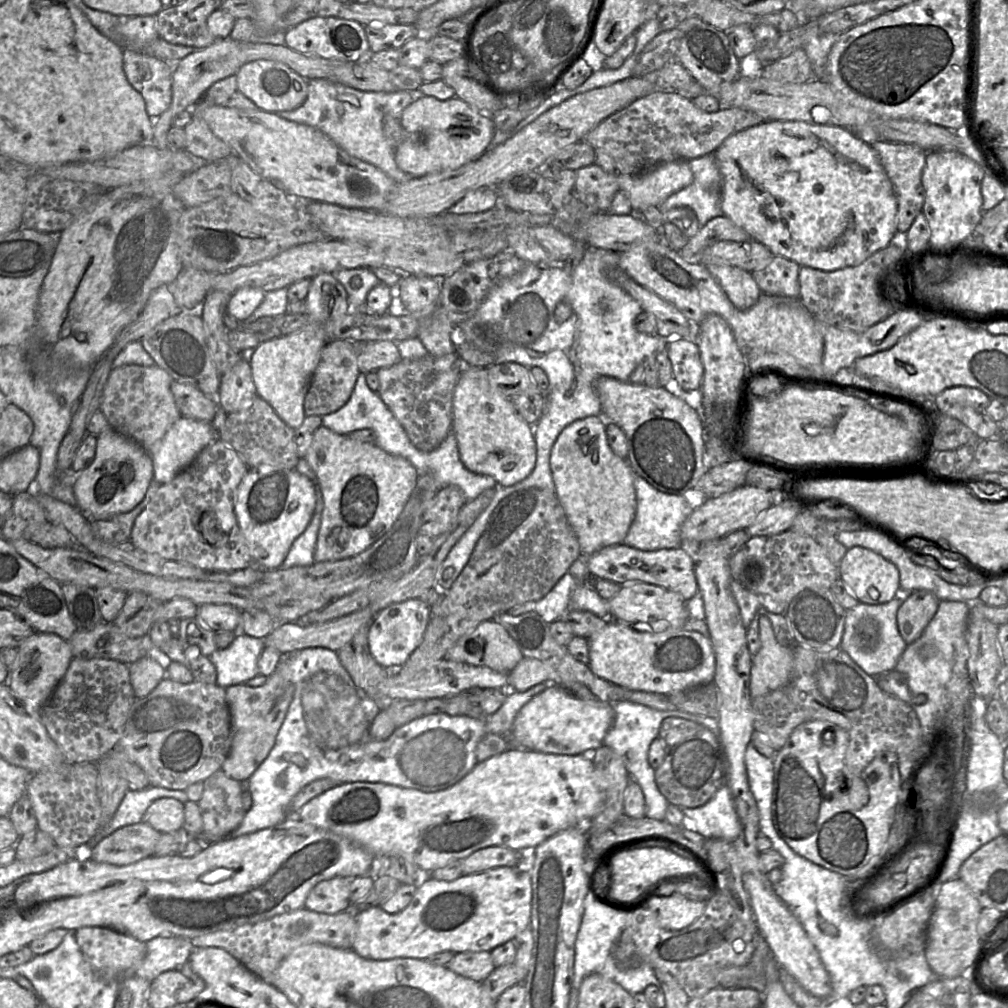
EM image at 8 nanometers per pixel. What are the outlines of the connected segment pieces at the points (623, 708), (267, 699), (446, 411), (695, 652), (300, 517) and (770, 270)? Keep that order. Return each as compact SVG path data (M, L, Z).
M628 700L612 703L614 722L604 737L603 745L611 748L624 761L630 780L639 784L645 798L645 816L655 820L665 820L668 800L659 791L655 781L655 769L648 762L649 746L658 737L662 721L668 717L677 717L704 725L720 741L719 723L710 717L694 715L681 710L660 711Z
M282 655L277 668L263 685L251 687L246 684L236 684L227 687L225 692L231 717L232 745L221 766L221 771L234 780L245 781L250 778L273 748L293 698L294 686L291 682L288 656Z
M453 352L441 357L428 354L418 359L402 359L397 364L376 371L379 379L377 393L418 450L435 450L450 433L453 392L463 365Z
M609 619L587 642L590 670L598 677L629 690L669 695L714 681L712 642L709 636L698 632L684 628L652 632L640 625Z
M270 465L250 468L237 489L234 512L253 565L265 570L280 568L292 543L310 523L315 507L314 483L296 469Z
M774 256L769 265L753 271L752 277L763 294L798 298L800 266L789 259Z

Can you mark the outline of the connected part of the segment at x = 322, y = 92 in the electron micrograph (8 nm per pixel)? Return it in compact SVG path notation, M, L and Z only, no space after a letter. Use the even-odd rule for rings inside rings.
M327 78L308 80L307 97L303 104L294 110L276 112L278 116L321 130L349 155L380 169L395 183L403 184L410 175L398 168L395 161L395 149L383 133L384 118L398 117L399 110L415 100L415 93L410 91L378 92L361 91ZM337 102L342 102L343 115L336 111Z

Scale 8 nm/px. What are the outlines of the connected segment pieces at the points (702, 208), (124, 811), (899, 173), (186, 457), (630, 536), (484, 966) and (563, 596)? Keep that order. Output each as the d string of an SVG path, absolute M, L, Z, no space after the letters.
M714 154L688 161L693 172L693 183L672 194L658 206L662 214L671 209L688 207L695 212L700 228L719 216L722 211L722 178Z
M152 786L143 790L129 790L110 822L103 828L100 828L94 839L77 847L76 859L90 858L90 850L102 839L122 827L142 822L148 807L155 800L163 797L174 798L183 804L188 801L188 796L184 790L172 790Z
M877 141L871 147L876 152L881 165L893 185L897 198L897 229L907 233L916 216L922 212L925 201L922 173L926 163L927 152L914 144L886 141Z
M181 416L149 453L153 459L154 480L166 484L186 469L209 444L219 439L212 423Z
M637 474L634 487L636 512L623 544L643 551L681 547L681 527L691 511L691 501L682 495L671 495L657 490Z
M488 951L456 953L445 966L478 983L482 983L496 968Z
M567 572L542 599L513 607L507 613L511 616L519 616L533 611L548 624L562 619L568 612L571 595L579 582Z

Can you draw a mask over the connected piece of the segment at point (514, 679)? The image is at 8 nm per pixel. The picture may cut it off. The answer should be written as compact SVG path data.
M523 657L508 674L510 691L526 691L540 683L560 685L560 677L550 666L534 658Z

